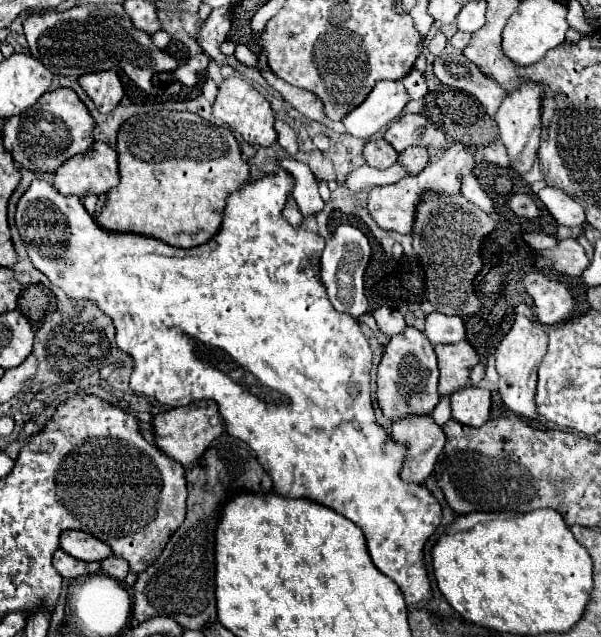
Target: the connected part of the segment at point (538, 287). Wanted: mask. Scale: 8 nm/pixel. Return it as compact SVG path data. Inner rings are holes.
M539 271L525 275L525 289L533 297L535 315L543 325L555 325L567 319L575 309L569 289Z

